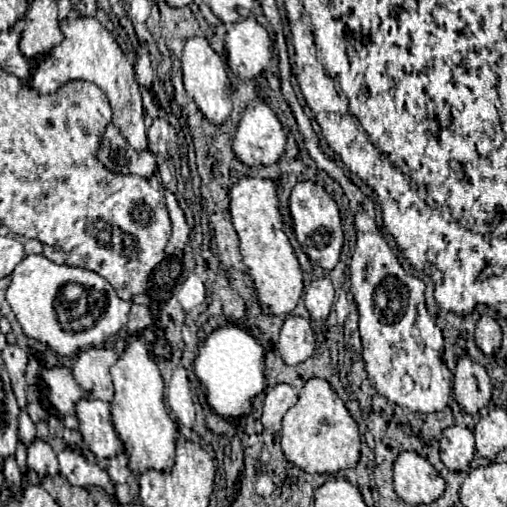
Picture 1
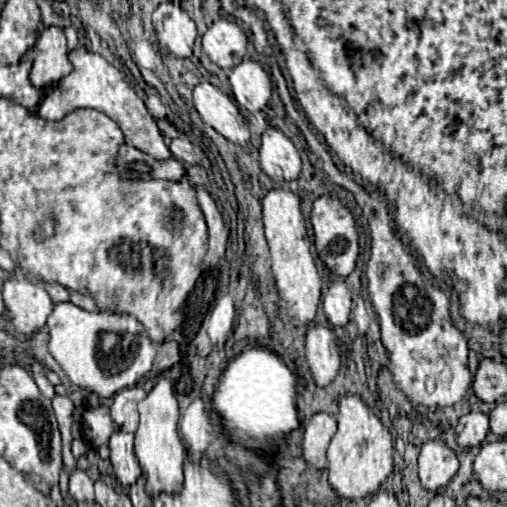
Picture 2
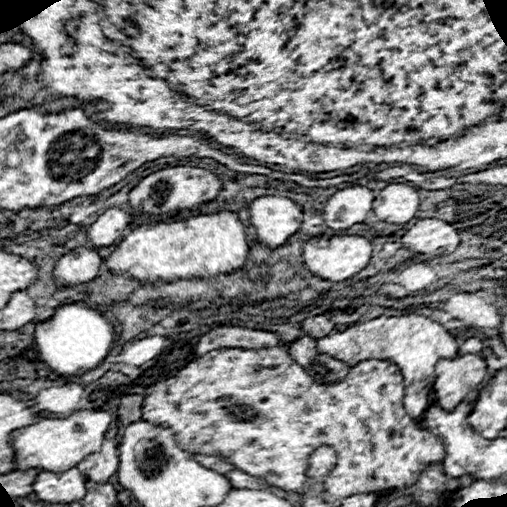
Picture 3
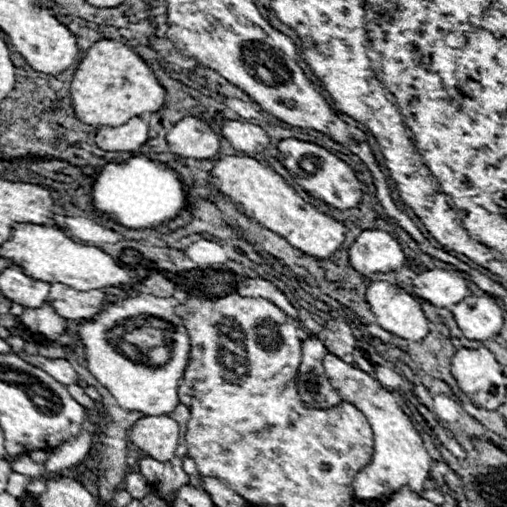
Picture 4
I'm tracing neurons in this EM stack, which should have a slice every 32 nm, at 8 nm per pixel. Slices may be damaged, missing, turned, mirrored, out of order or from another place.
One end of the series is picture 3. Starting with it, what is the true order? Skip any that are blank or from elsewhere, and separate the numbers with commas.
3, 2, 1, 4

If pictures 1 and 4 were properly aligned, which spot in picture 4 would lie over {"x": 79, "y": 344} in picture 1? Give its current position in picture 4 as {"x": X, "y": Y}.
{"x": 99, "y": 321}

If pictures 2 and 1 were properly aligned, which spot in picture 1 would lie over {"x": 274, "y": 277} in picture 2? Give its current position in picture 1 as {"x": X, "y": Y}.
{"x": 250, "y": 266}

